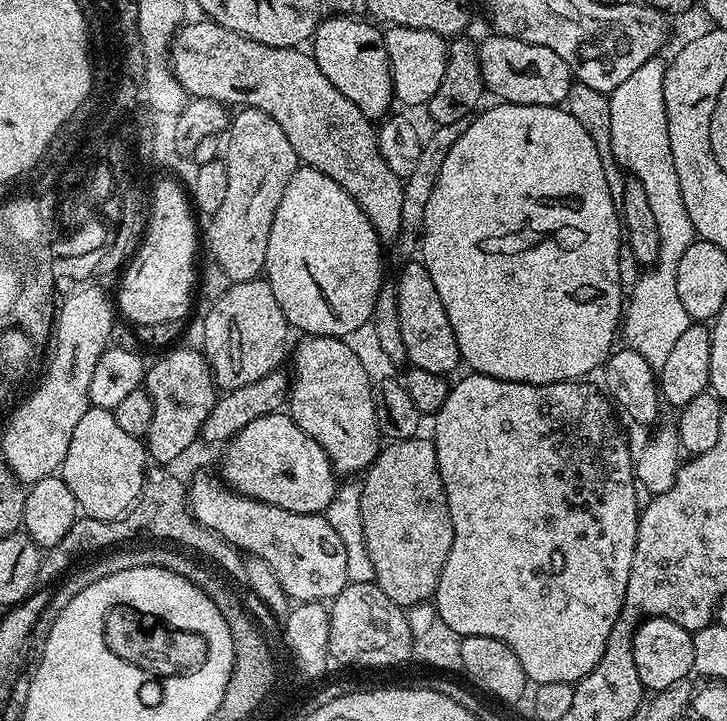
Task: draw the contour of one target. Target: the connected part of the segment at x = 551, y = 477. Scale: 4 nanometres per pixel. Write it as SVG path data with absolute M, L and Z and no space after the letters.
M479 374L467 375L449 387L446 402L442 402L440 411L434 416L438 470L454 526L454 542L436 587L436 615L461 638L498 638L498 642L510 646L533 685L566 682L575 686L594 670L594 666L598 666L598 658L602 658L602 650L606 650L606 638L610 638L610 630L614 630L614 622L624 605L626 582L630 582L630 566L634 562L636 531L642 511L641 505L636 505L638 481L634 471L634 452L628 449L628 440L612 413L613 401L599 387L591 388L588 382L571 380L563 380L560 384L523 384Z

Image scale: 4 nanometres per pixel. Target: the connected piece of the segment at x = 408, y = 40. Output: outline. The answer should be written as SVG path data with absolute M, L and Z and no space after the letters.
M397 24L385 27L383 33L386 54L390 58L393 97L408 108L416 108L419 104L427 106L442 83L442 74L446 74L449 41L430 30Z

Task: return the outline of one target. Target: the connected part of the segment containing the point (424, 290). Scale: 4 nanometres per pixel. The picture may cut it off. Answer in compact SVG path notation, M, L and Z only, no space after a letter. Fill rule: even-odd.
M416 258L409 259L395 277L398 298L398 323L402 325L402 342L406 342L407 363L414 368L430 370L430 374L448 376L462 361L450 318L446 318L446 306L438 298L438 289L430 278L430 270Z

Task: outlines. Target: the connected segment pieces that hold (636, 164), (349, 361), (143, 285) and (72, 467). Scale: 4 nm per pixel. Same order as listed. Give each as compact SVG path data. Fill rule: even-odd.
M663 55L650 58L642 66L638 66L638 70L634 70L634 74L630 74L630 78L626 78L626 82L622 82L622 86L618 86L608 96L609 112L610 112L610 146L612 153L616 159L616 163L620 165L625 173L631 174L638 182L642 182L642 190L646 190L646 202L650 202L650 210L654 214L654 222L658 222L658 238L660 245L658 246L658 258L656 263L651 265L636 280L636 285L633 286L632 292L630 288L630 295L626 300L626 307L622 313L622 340L627 347L642 354L646 362L652 369L659 370L666 362L666 357L670 354L670 349L678 343L679 336L685 332L689 326L689 318L686 314L686 309L682 306L682 301L678 298L678 282L676 275L678 274L678 261L682 259L682 254L686 254L686 250L692 244L692 241L697 239L694 226L690 222L690 214L686 214L686 202L682 202L682 186L678 186L678 174L674 170L674 154L670 154L670 130L668 129L668 119L666 118L666 98L664 97L664 83L666 82L666 70L668 69L665 57Z
M305 335L301 340L304 341L290 352L290 395L286 404L289 409L292 407L291 418L301 430L310 434L310 438L314 438L314 442L318 442L318 446L322 446L337 473L363 473L374 463L382 447L380 427L376 421L374 380L372 384L367 366L360 361L359 354L348 345L347 339Z
M160 180L156 184L156 189L150 192L150 207L148 210L148 223L144 232L144 237L140 241L139 248L136 249L135 255L128 260L126 267L123 269L124 277L120 280L120 302L118 298L118 308L122 313L123 319L131 322L133 325L153 324L154 322L166 322L167 320L184 320L187 317L188 307L191 306L192 300L194 304L194 285L198 280L198 263L196 264L196 220L193 205L190 203L190 196L187 191L184 192L172 180Z
M88 407L71 435L58 475L70 486L77 509L95 520L118 520L140 498L146 471L146 448L118 426L115 411Z

